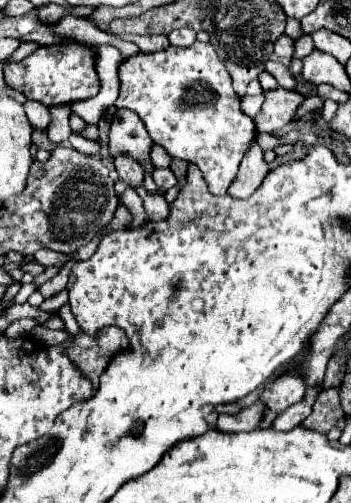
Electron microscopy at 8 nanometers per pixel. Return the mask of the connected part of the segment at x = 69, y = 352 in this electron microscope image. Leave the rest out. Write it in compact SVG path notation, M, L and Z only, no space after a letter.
M104 327L94 337L80 331L72 337L72 343L64 349L64 353L96 389L110 359L124 349L128 349L126 333L120 327Z

